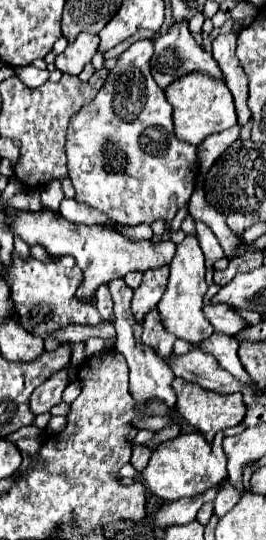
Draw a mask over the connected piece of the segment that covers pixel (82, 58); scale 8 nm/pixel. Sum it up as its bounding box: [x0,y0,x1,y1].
[56,33,98,75]

